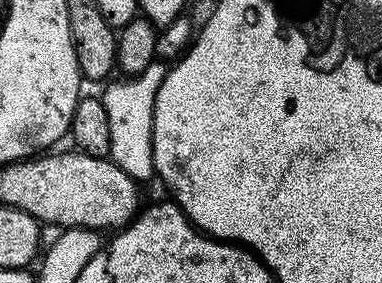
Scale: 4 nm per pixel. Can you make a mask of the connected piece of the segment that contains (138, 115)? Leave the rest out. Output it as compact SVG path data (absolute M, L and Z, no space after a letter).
M155 62L139 76L118 78L105 85L106 93L101 93L104 110L108 110L108 127L112 130L109 159L120 170L124 170L133 180L145 182L154 180L154 107L156 94L164 82L168 68L165 63Z

